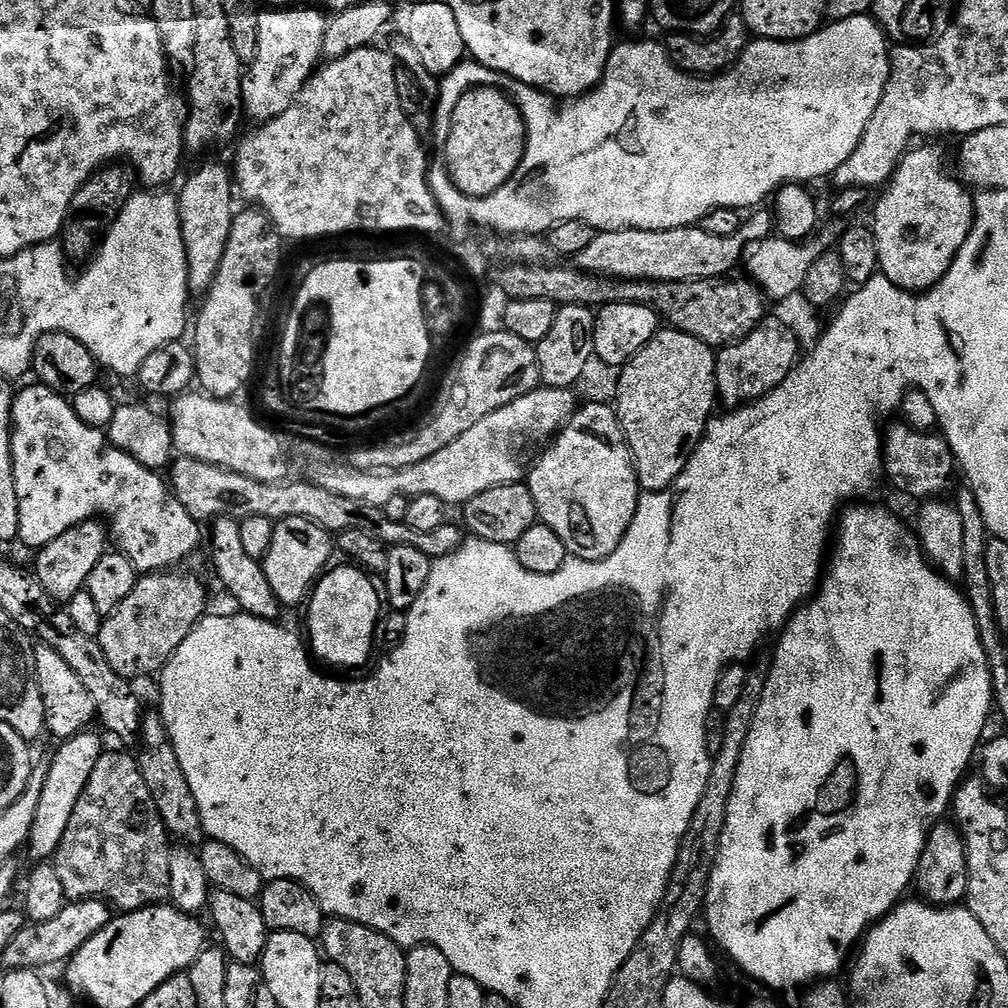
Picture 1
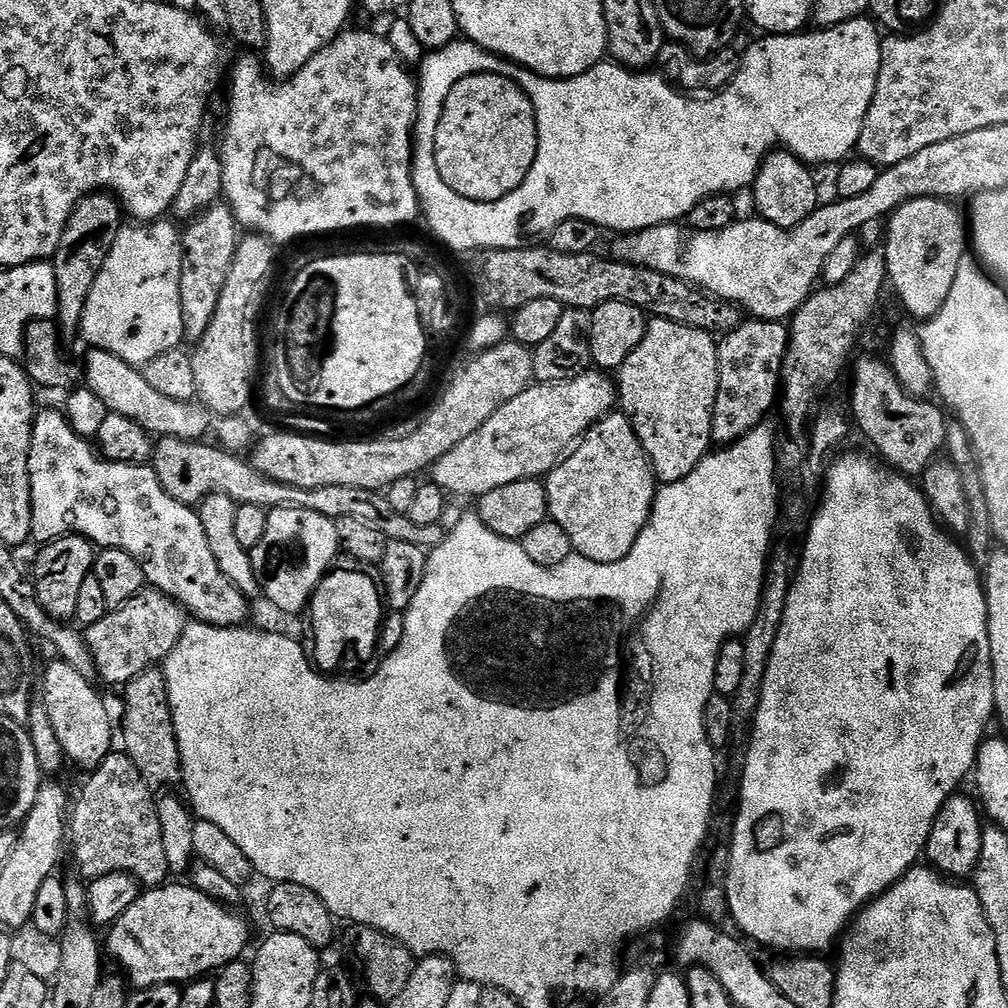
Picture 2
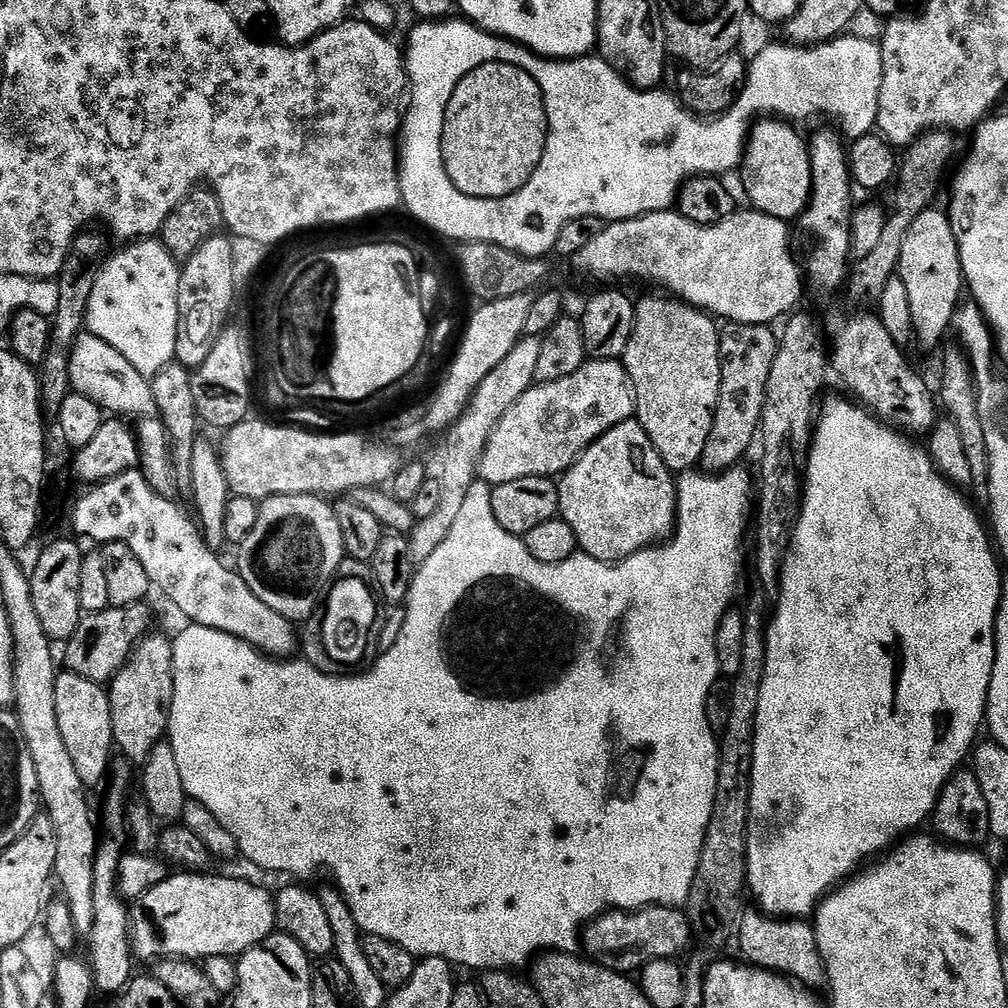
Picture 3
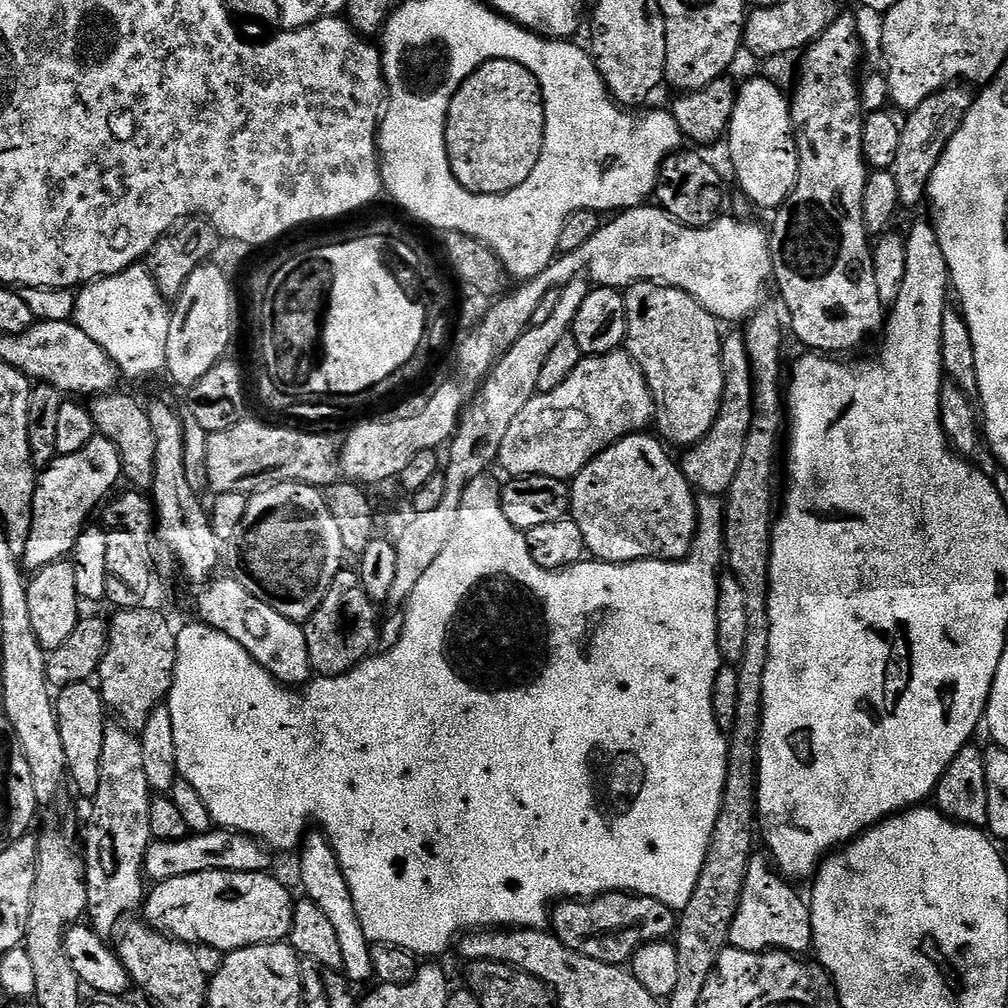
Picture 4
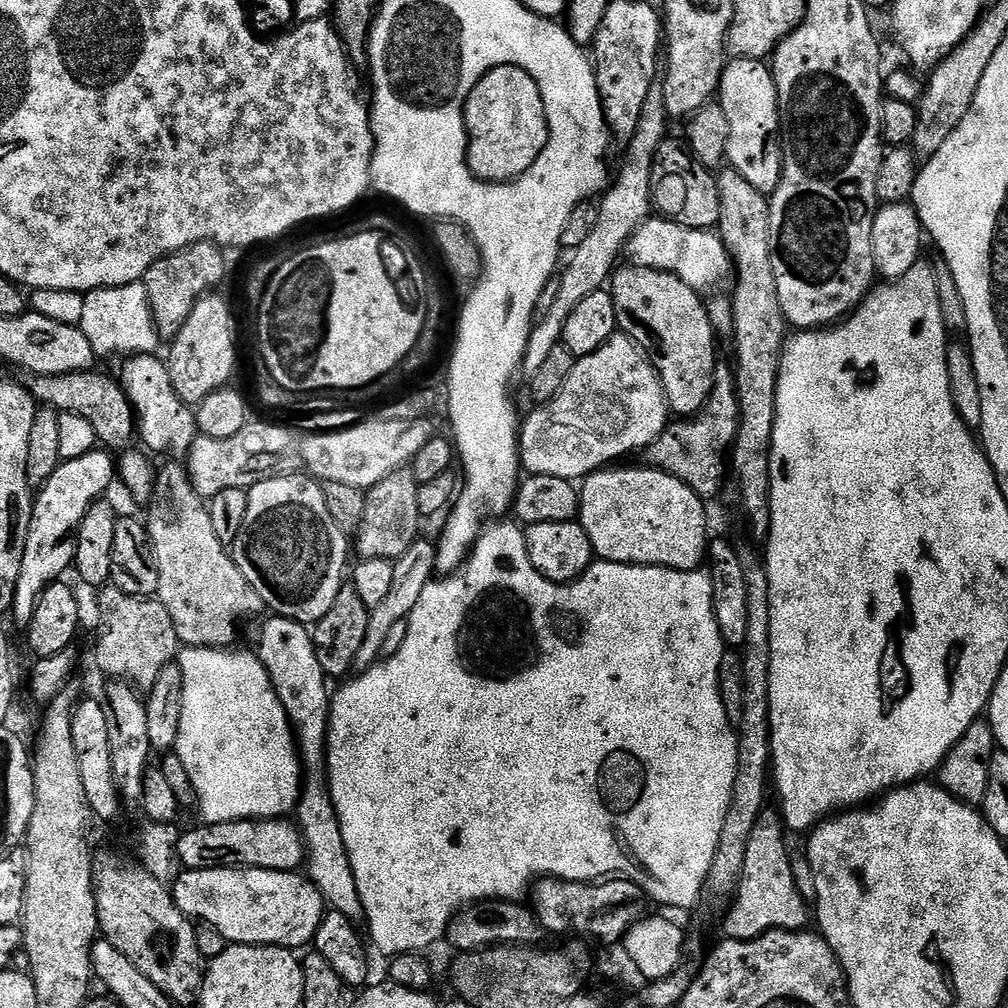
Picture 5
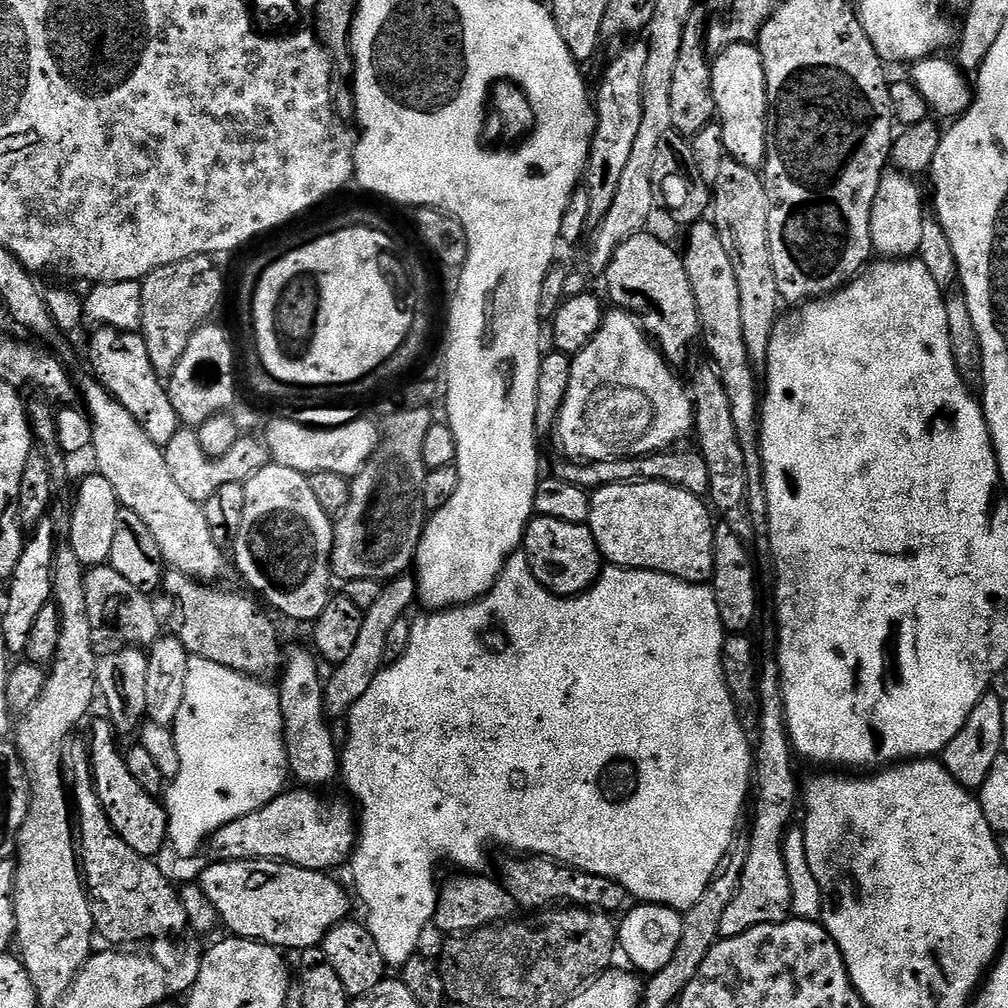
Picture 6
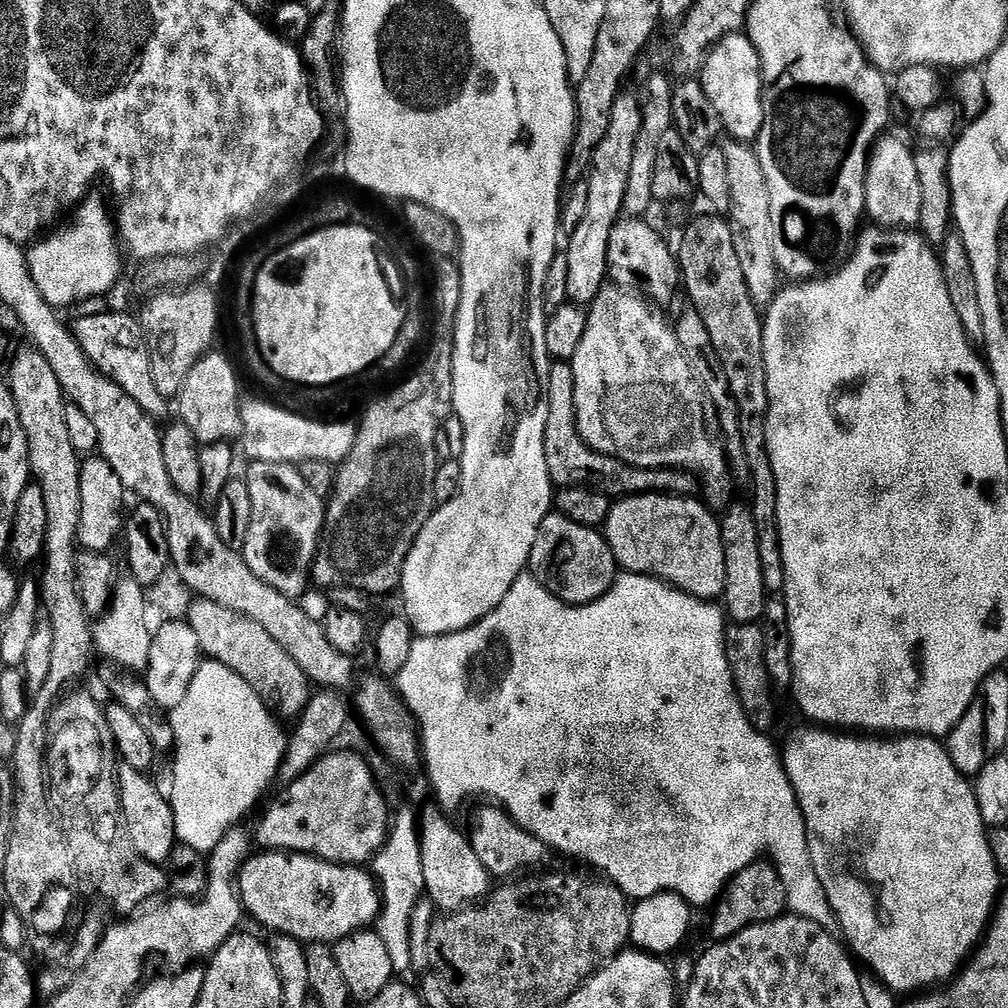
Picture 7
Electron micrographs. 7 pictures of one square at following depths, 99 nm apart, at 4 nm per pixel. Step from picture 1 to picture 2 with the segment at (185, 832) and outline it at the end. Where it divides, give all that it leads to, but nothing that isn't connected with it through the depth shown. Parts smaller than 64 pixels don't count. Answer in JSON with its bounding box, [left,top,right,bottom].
[123,670,182,786]

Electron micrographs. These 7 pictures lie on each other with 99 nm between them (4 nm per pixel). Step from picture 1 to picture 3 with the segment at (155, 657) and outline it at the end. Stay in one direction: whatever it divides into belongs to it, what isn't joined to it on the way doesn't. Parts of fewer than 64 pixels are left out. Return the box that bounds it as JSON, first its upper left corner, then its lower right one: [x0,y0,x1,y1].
[63,603,152,685]

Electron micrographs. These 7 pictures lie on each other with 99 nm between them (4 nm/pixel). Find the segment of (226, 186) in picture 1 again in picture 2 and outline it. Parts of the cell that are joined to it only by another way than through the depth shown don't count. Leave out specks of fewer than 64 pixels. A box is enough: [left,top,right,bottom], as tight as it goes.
[181,202,242,342]

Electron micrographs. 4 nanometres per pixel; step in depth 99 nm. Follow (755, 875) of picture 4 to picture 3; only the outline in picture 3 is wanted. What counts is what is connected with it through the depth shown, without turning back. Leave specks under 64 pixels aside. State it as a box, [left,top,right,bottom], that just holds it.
[735,910,825,990]

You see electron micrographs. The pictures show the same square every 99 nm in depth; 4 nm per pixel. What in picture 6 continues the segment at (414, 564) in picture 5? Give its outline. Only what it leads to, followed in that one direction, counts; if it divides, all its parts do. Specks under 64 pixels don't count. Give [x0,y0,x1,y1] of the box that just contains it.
[324,574,418,718]

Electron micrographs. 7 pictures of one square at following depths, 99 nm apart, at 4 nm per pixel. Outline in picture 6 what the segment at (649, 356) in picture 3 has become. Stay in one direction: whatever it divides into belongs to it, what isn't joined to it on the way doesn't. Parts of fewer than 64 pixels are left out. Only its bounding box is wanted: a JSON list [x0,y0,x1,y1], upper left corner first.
[602,230,701,366]

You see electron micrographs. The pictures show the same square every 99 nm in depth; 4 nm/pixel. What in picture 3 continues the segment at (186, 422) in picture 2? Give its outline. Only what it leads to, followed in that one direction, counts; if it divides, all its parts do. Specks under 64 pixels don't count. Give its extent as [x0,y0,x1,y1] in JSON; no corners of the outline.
[70,330,155,418]

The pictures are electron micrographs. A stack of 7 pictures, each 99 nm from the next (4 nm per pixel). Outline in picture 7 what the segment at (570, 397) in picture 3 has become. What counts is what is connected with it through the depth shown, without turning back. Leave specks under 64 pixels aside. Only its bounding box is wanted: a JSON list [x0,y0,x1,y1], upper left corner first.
[570,286,734,510]

